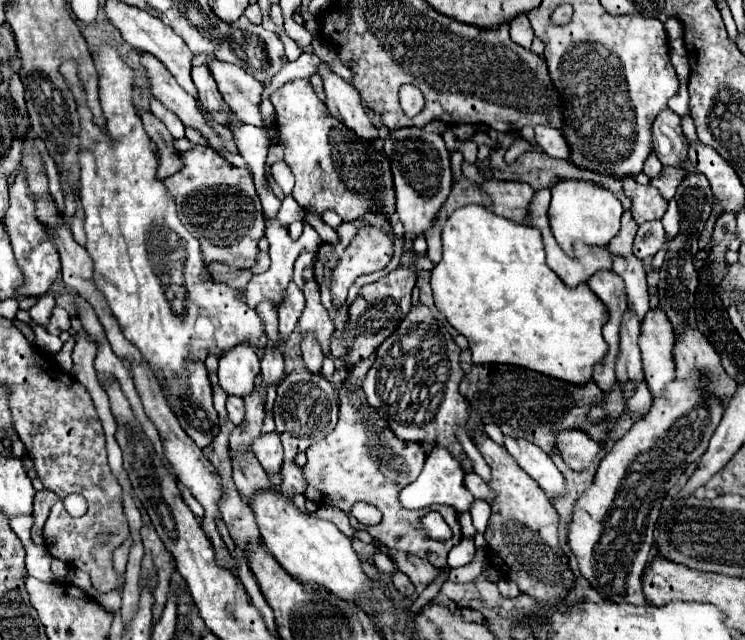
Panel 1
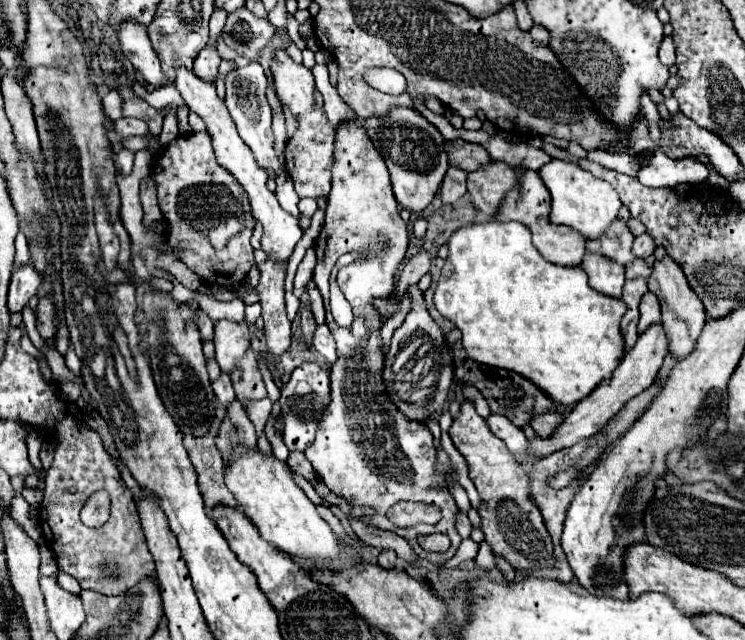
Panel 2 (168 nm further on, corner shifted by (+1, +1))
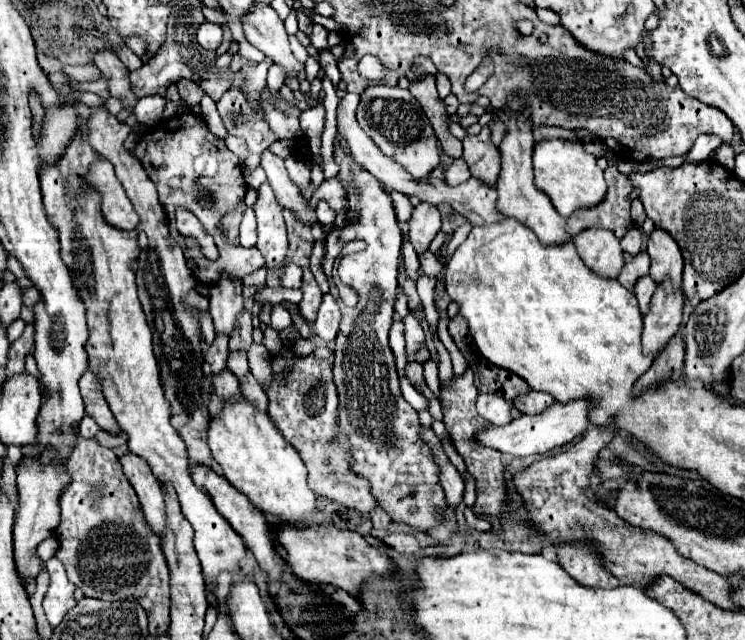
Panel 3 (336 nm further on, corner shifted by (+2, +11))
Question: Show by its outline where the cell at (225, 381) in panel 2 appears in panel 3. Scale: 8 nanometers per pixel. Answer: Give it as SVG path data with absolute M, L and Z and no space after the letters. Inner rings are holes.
M217 333L213 345L209 345L209 347L205 349L205 359L209 361L213 373L219 373L219 371L225 369L225 365L227 365L227 355L229 355L227 341L229 341L229 337L225 337L223 333Z

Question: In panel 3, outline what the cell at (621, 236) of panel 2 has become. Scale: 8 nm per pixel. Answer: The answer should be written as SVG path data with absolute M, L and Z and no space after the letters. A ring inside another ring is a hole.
M609 161L609 167L605 171L605 181L609 185L605 199L599 205L577 209L567 219L567 233L575 235L577 231L583 231L587 227L603 227L611 229L619 239L633 227L629 207L631 207L631 183L625 175L617 171L617 165Z

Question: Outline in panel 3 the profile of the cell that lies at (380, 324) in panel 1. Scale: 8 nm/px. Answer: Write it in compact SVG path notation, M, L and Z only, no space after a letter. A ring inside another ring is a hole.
M419 203L413 209L413 215L407 225L409 225L409 239L415 247L415 251L423 253L423 251L427 251L429 243L433 241L433 237L441 229L439 209L429 203Z

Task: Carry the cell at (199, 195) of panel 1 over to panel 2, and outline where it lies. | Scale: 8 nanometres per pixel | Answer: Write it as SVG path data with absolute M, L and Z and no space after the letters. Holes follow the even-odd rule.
M192 133L176 137L154 161L152 173L158 187L160 211L168 221L172 243L186 243L182 261L208 285L238 287L254 265L250 237L256 221L244 187L230 171L216 163L210 135ZM210 259L214 271L210 271Z

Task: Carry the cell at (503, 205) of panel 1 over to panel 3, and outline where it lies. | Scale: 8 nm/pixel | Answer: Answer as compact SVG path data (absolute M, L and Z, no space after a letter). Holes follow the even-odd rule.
M483 127L479 135L467 135L463 139L463 159L467 161L473 177L495 185L501 169L501 159L499 149L489 139L489 127Z

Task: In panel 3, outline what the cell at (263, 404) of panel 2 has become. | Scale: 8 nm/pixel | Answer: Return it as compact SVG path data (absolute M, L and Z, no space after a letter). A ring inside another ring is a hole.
M235 351L235 353L229 353L227 367L235 373L235 377L239 377L239 379L241 379L241 377L249 371L249 365L247 365L247 353L245 353L245 351Z

